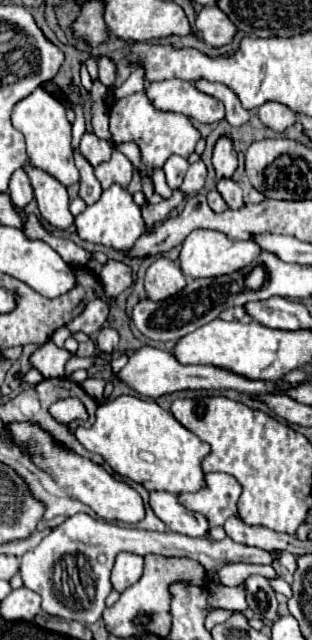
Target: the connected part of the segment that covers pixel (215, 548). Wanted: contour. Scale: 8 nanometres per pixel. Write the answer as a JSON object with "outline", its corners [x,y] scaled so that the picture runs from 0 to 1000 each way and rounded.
{"outline":[[[240,803],[215,809],[215,816],[183,822],[157,838],[144,838],[119,856],[67,869],[67,903],[80,919],[119,925],[138,934],[131,950],[151,959],[298,975],[324,966],[337,953],[337,934],[362,922],[356,888],[369,869],[401,856],[407,863],[452,863],[452,856],[478,856],[478,863],[510,869],[619,872],[644,878],[663,894],[696,894],[734,878],[869,881],[869,866],[856,859],[779,853],[747,847],[740,841],[721,841],[708,847],[670,847],[663,841],[606,841],[548,828],[465,831],[311,813],[285,803]]]}

